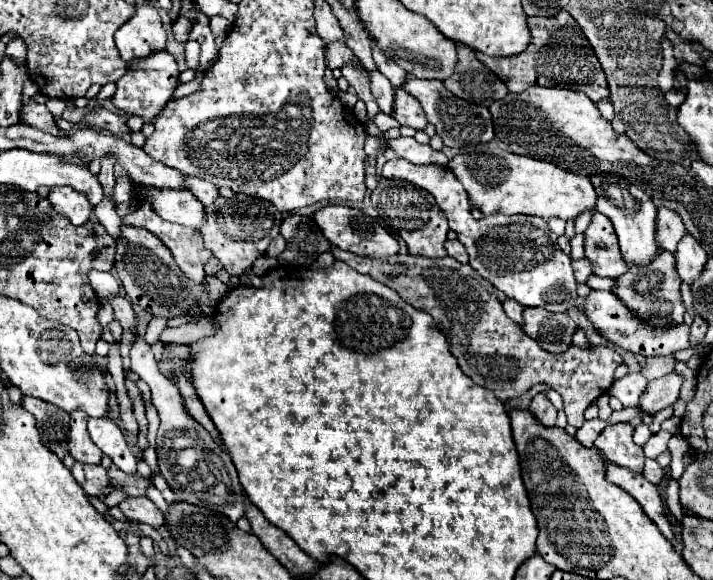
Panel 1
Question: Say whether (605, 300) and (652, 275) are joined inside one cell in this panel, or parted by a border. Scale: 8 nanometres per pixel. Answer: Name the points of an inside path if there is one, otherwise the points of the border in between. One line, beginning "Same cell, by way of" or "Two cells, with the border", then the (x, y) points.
Two cells, with the border (612, 290), (624, 301), (628, 309), (631, 309), (631, 312), (636, 313), (639, 318), (645, 319), (652, 325), (665, 327), (683, 322)

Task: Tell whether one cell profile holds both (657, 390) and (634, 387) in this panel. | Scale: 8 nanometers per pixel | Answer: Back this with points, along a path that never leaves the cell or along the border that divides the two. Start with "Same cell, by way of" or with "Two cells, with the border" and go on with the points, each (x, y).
Two cells, with the border (638, 408), (638, 405), (640, 404), (640, 399), (642, 398), (642, 395), (645, 393), (645, 390), (648, 388), (649, 382)

